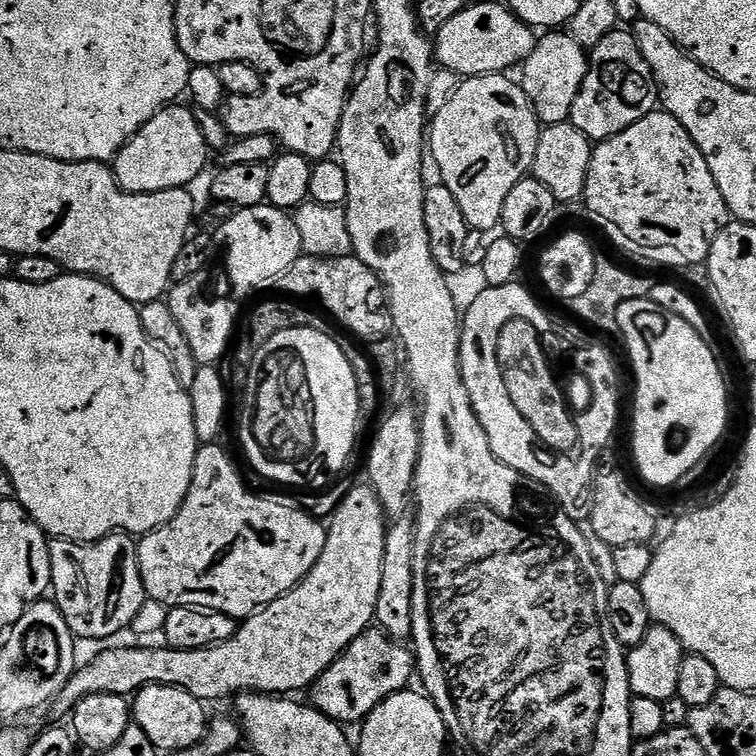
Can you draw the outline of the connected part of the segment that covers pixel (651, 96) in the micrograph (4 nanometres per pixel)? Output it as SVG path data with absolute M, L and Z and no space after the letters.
M615 30L606 33L605 37L590 49L588 73L582 82L582 90L578 90L578 98L574 98L570 122L575 128L582 130L582 134L586 134L589 140L599 142L610 139L614 134L622 134L622 130L634 126L634 122L646 118L651 112L657 111L657 108L656 79L631 31Z

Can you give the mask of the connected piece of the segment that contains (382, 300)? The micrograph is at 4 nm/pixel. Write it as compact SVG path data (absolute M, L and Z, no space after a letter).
M302 254L294 262L294 266L290 266L290 270L280 276L278 287L284 291L281 293L292 298L313 296L320 300L319 307L337 325L343 326L361 341L383 340L393 335L392 310L386 289L376 272L357 260L355 255L322 258Z

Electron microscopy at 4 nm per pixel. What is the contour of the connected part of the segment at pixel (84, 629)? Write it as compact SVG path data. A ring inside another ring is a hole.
M111 532L93 544L57 539L49 543L52 567L50 592L73 636L81 641L108 640L123 628L124 631L131 629L134 614L142 610L142 602L146 599L140 563L136 557L137 547L137 541L126 532Z

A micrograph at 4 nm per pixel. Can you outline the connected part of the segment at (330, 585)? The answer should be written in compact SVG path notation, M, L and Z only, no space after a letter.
M371 486L352 488L344 496L344 501L336 508L332 524L327 525L326 546L318 562L308 571L308 577L296 584L282 598L270 602L259 612L249 616L237 627L236 632L226 642L215 644L202 650L174 650L167 646L160 648L108 648L100 652L89 664L81 663L72 676L62 686L50 705L56 716L71 717L72 712L90 694L118 694L131 697L140 689L151 684L165 684L186 690L202 702L235 698L241 694L296 694L311 689L316 679L335 662L338 657L376 619L378 606L378 586L382 586L382 554L384 553L384 533L386 513Z

